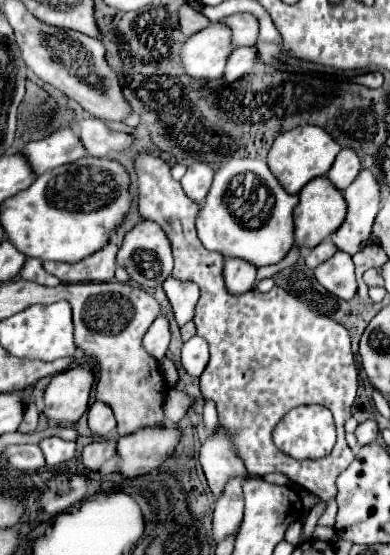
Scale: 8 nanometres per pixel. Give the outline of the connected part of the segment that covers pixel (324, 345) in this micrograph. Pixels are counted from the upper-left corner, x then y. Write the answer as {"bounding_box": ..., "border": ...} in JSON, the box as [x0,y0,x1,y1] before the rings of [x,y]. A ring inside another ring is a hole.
{"bounding_box":[134,152,358,502],"border":[[[136,152],[134,168],[136,168],[136,180],[138,180],[138,212],[142,220],[152,220],[166,232],[170,246],[172,246],[172,256],[174,256],[172,276],[178,280],[192,280],[200,286],[200,300],[194,310],[194,324],[196,324],[198,336],[202,336],[210,346],[210,362],[204,374],[200,376],[202,396],[212,398],[216,402],[220,424],[228,428],[230,432],[234,432],[234,444],[248,472],[256,476],[264,476],[268,472],[282,472],[290,480],[294,480],[298,486],[320,496],[320,500],[324,502],[330,500],[332,496],[336,496],[336,478],[354,460],[354,452],[348,448],[346,438],[344,438],[344,422],[352,416],[350,408],[352,408],[356,388],[358,388],[358,368],[354,364],[354,356],[350,350],[348,330],[332,318],[314,314],[296,296],[288,294],[280,286],[274,286],[268,294],[250,290],[244,296],[232,296],[224,288],[224,280],[220,276],[224,258],[216,256],[216,252],[208,252],[196,236],[194,220],[196,220],[196,212],[200,210],[200,206],[188,200],[188,196],[184,196],[180,182],[176,182],[170,174],[170,166],[154,154]],[[300,404],[322,404],[330,408],[330,412],[334,414],[338,440],[336,440],[332,454],[326,456],[324,460],[292,460],[284,452],[276,450],[272,444],[272,428],[278,424],[278,420],[286,412],[290,412],[292,408]]]}

